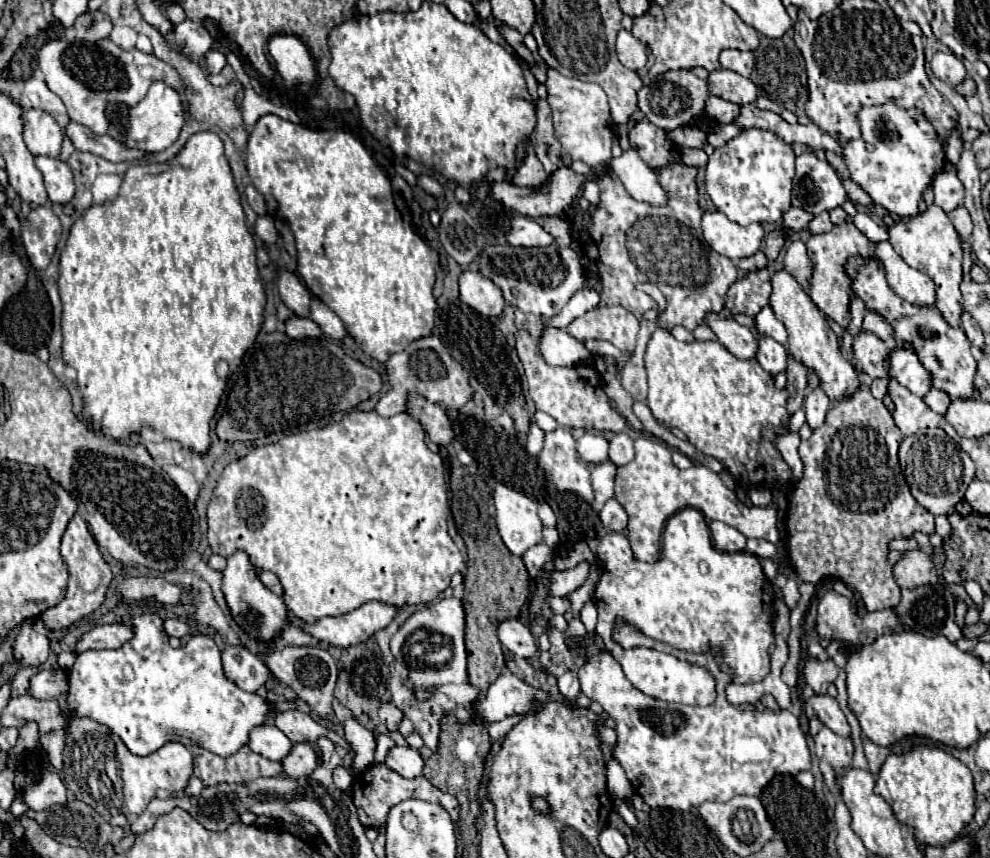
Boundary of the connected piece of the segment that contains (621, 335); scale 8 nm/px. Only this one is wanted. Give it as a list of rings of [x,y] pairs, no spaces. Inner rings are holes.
[[[595,306],[565,326],[565,332],[579,342],[607,340],[619,350],[633,350],[639,320],[623,306]]]

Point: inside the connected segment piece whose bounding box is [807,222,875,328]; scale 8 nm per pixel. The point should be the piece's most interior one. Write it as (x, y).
(830, 290)

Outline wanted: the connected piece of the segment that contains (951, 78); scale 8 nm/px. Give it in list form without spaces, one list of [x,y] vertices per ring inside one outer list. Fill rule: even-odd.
[[[937,52],[931,60],[931,72],[951,86],[957,86],[967,76],[963,62],[951,52]]]

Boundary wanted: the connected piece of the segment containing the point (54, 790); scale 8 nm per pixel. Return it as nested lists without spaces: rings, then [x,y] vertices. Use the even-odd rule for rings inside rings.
[[[45,764],[41,782],[25,788],[25,802],[31,810],[45,810],[53,804],[67,804],[67,790],[51,764]]]

